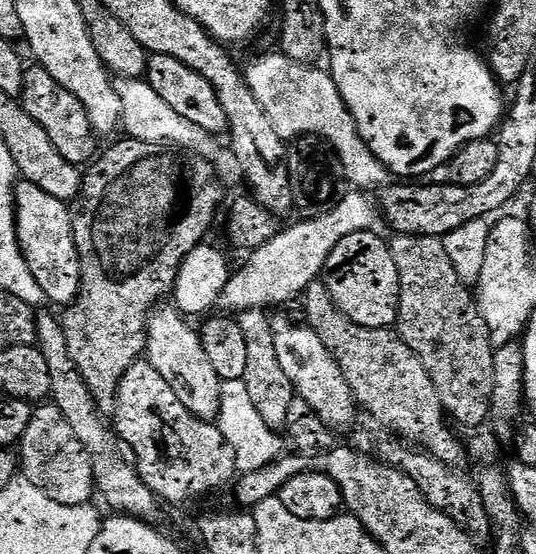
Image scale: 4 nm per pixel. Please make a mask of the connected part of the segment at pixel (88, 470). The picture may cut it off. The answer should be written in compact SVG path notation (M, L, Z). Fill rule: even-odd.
M40 405L33 410L30 425L26 425L26 433L22 433L18 444L18 458L23 478L42 489L46 497L62 505L86 505L93 502L97 489L92 459L86 453L82 441L78 441L70 421L62 417L55 405Z

